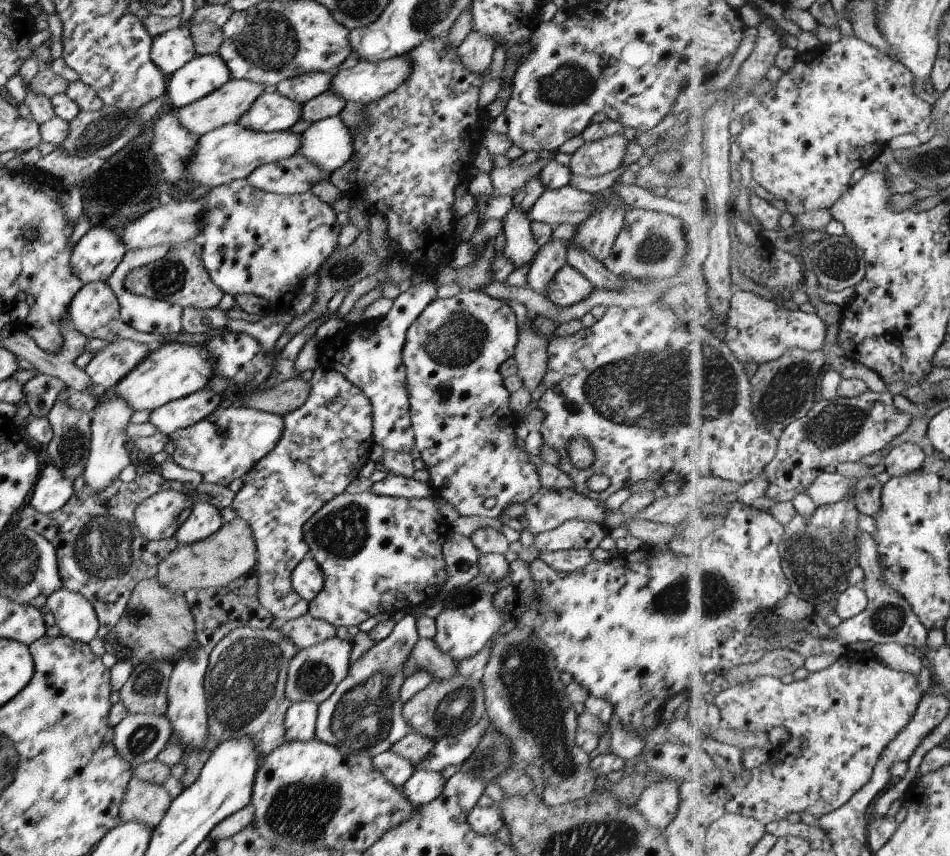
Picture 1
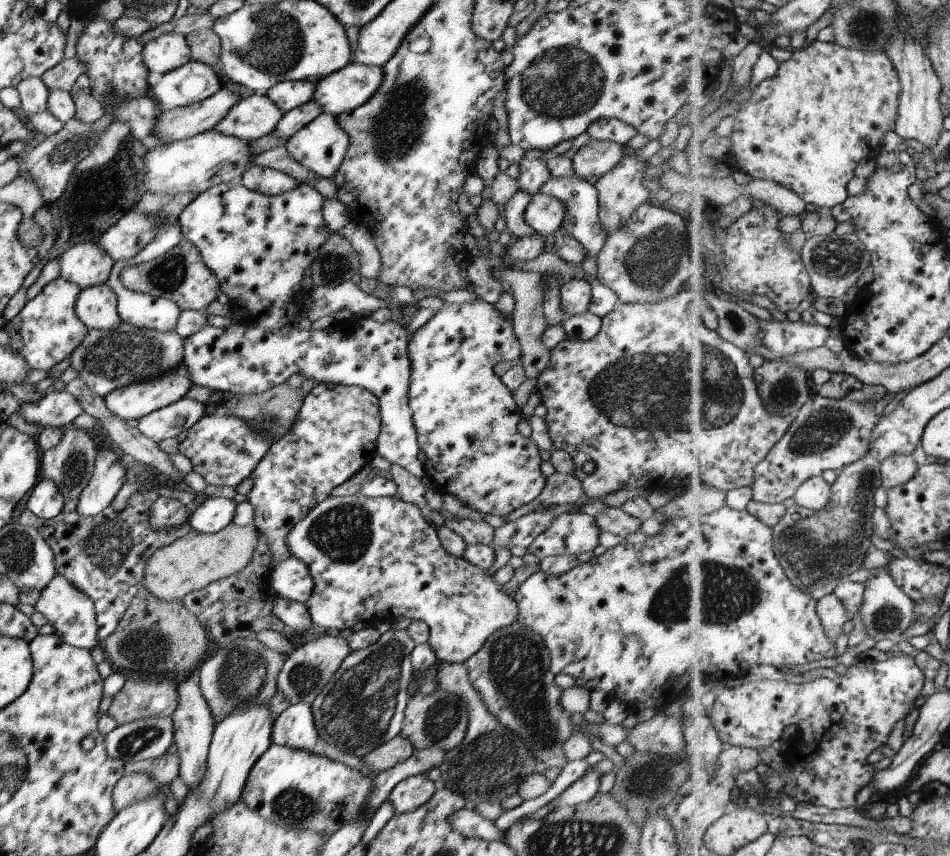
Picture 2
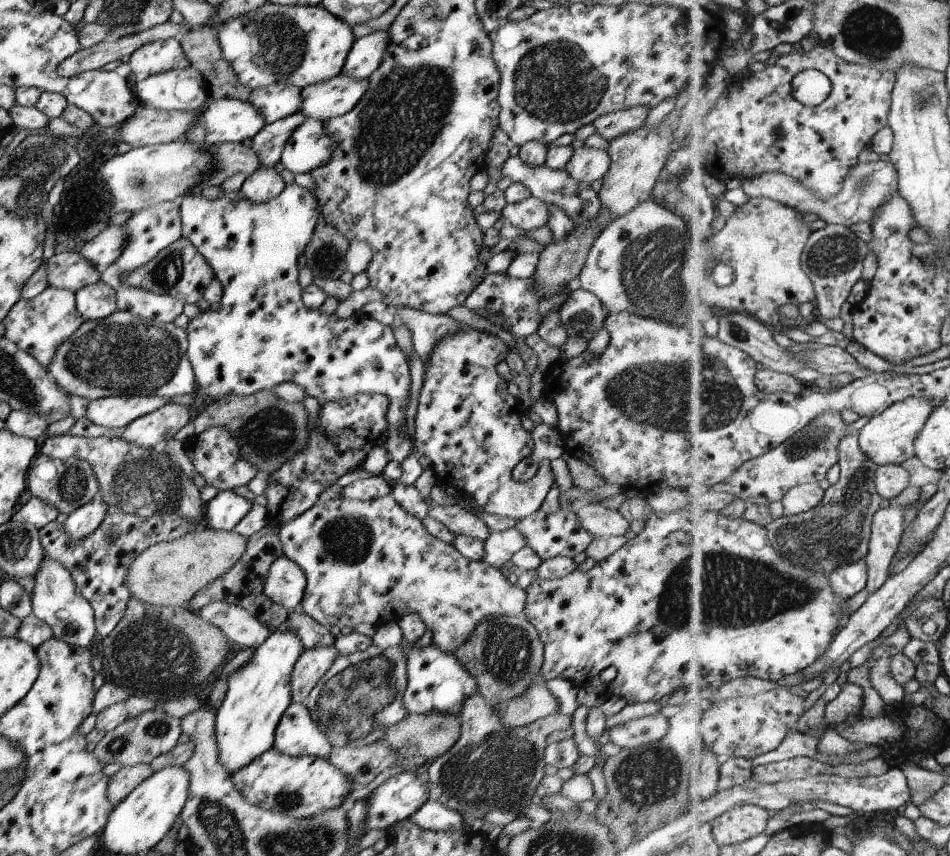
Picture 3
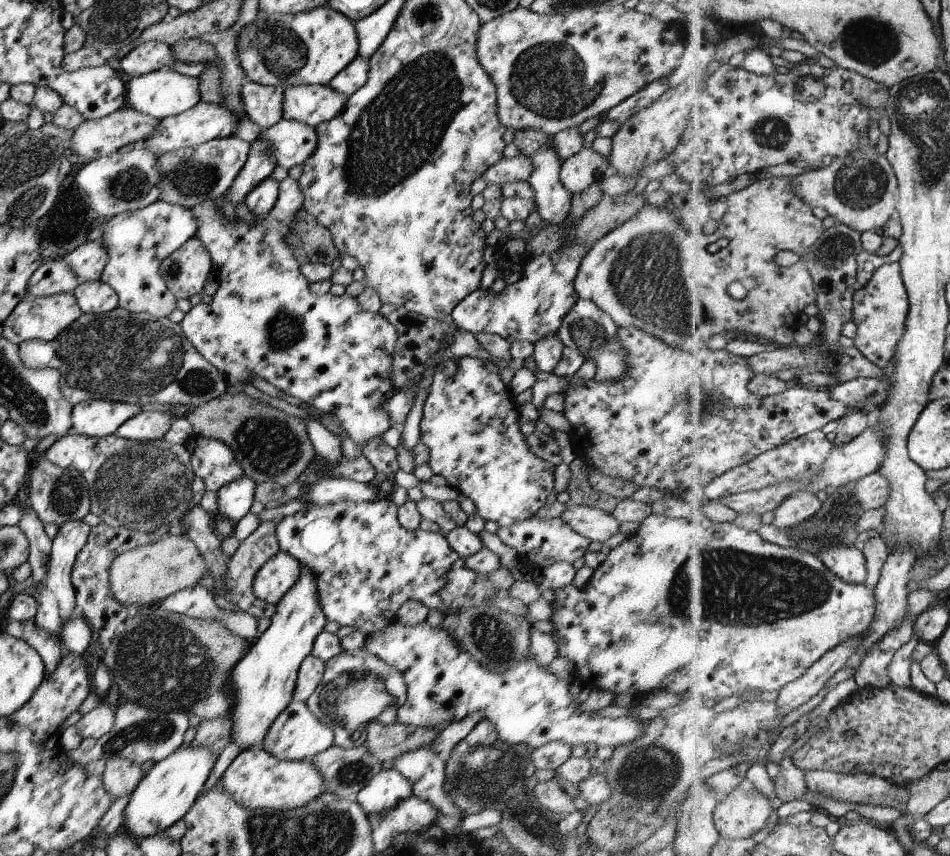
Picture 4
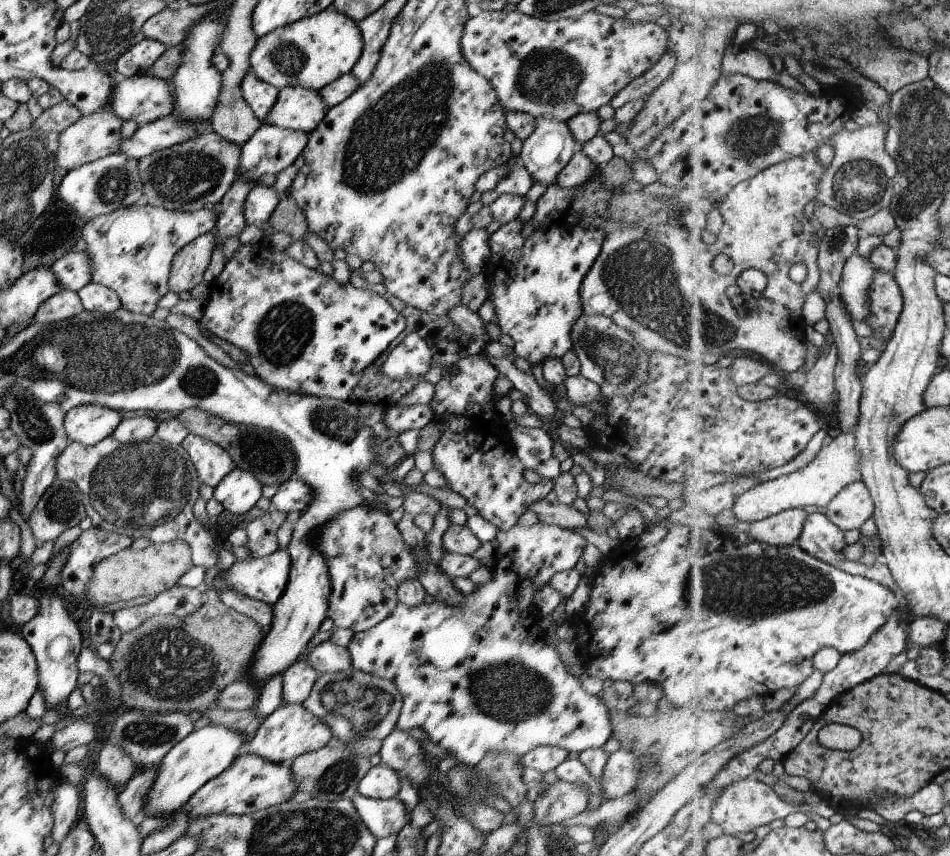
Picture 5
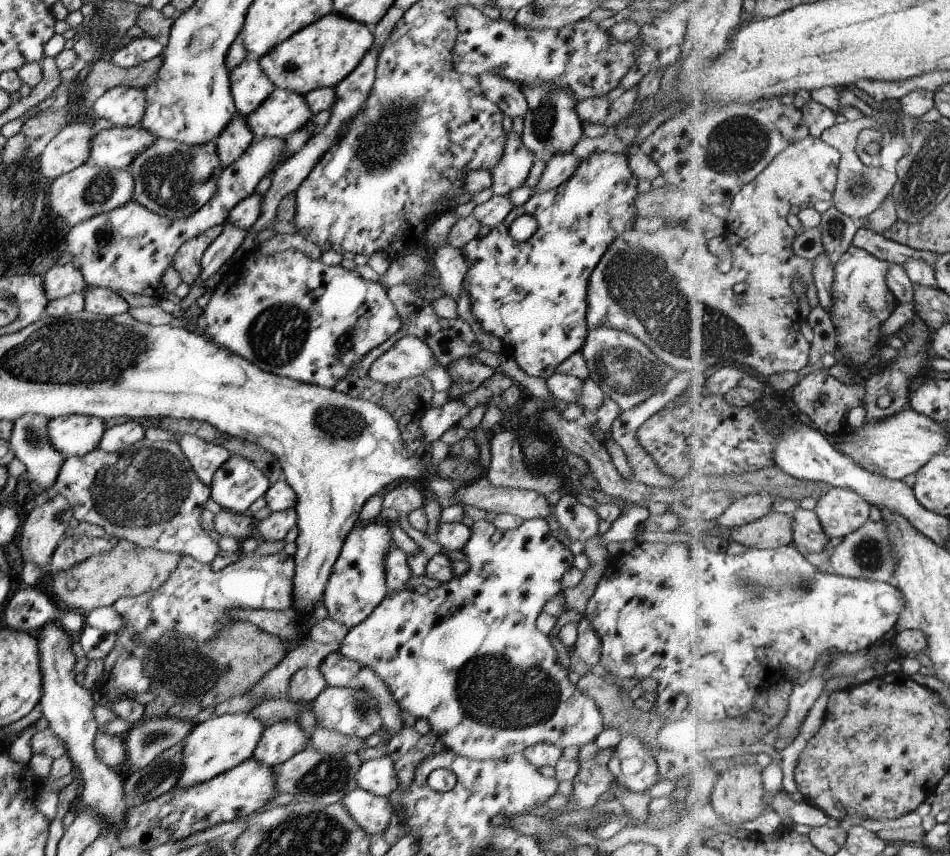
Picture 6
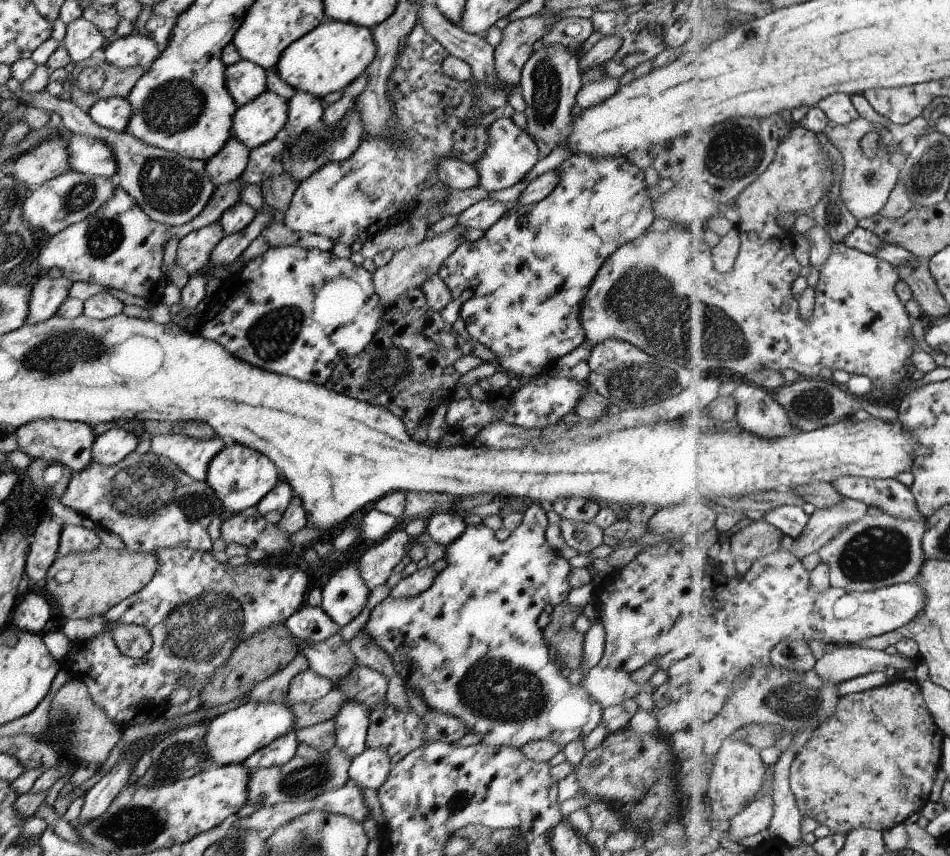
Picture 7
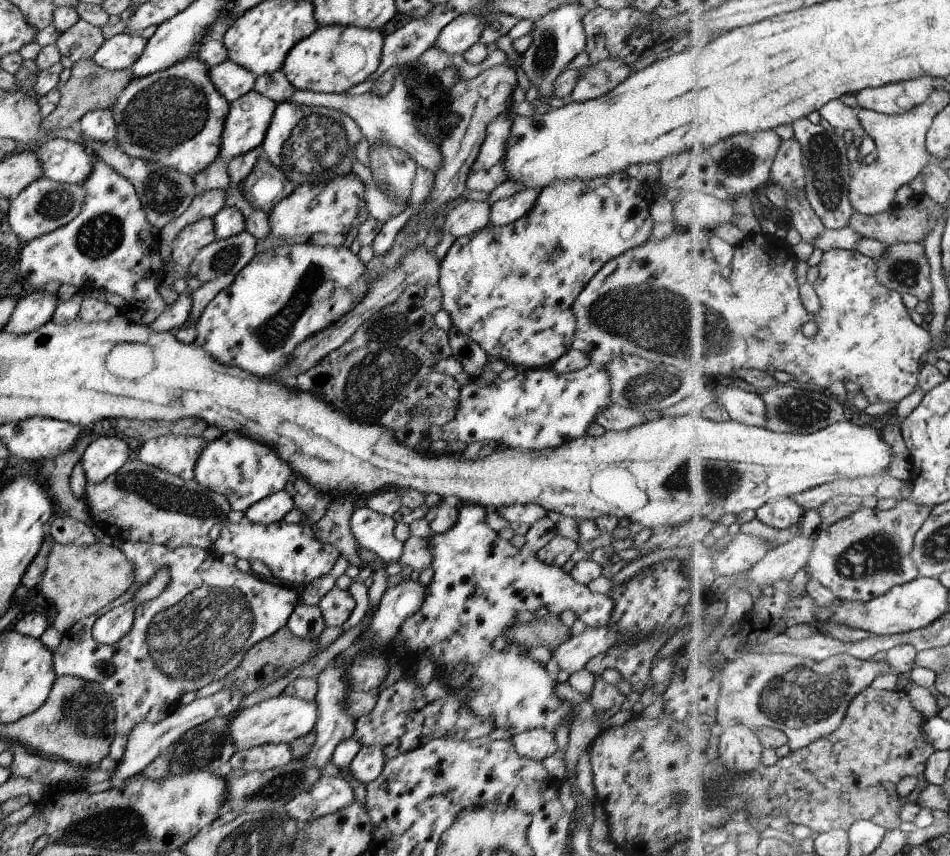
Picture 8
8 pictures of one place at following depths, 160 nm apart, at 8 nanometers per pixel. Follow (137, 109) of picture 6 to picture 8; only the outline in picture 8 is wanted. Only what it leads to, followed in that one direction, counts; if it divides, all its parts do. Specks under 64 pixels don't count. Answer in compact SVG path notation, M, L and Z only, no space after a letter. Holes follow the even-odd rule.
M97 109L86 112L74 126L83 140L91 139L105 143L116 136L116 124L111 109Z

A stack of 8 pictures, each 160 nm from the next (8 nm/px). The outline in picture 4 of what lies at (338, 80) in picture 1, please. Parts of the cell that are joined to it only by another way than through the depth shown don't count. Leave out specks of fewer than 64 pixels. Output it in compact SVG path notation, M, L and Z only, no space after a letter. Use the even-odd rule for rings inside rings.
M328 85L287 86L281 100L281 119L295 120L315 127L343 110L345 96Z

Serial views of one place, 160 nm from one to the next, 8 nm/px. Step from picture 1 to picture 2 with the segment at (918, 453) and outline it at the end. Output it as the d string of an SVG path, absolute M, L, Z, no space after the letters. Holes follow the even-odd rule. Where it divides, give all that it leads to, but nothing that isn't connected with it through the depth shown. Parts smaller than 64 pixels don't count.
M900 454L888 456L881 463L882 484L886 491L909 482L917 474L920 466L912 455Z

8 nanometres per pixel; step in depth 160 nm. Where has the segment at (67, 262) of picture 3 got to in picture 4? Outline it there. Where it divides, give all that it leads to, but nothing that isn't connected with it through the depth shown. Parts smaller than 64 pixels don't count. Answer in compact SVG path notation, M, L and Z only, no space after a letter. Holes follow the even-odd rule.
M62 259L47 260L31 274L25 296L39 298L58 293L72 293L79 284L77 276Z

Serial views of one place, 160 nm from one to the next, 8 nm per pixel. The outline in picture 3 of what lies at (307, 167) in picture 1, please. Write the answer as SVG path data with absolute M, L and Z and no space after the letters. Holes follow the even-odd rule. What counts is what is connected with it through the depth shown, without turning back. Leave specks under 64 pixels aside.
M259 167L243 181L241 194L251 202L262 203L275 198L285 184L273 168Z

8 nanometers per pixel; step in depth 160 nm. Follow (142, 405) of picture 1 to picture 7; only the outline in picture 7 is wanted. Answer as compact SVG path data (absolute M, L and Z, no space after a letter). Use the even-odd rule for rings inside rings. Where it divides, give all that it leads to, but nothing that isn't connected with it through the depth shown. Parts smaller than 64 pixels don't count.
M55 419L37 420L15 429L17 449L30 458L67 466L71 472L83 470L91 462L91 446L96 436L92 428L77 421Z

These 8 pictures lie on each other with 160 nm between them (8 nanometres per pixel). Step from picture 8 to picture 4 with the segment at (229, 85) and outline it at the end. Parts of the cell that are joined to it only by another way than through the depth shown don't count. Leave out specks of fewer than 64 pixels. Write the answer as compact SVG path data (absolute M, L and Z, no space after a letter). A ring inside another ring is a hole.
M245 80L241 85L242 108L247 118L259 129L269 128L281 119L281 100L284 87L259 85Z

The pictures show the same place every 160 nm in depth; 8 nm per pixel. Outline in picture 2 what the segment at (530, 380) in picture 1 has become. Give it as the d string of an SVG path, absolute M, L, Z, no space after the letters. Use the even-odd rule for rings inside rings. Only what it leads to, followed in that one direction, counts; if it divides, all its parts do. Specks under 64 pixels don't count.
M499 269L492 270L490 273L493 279L498 279L500 284L512 292L514 297L514 307L512 308L512 329L517 339L520 355L519 362L524 370L526 378L537 378L548 361L548 348L542 344L541 335L547 328L542 313L542 282L553 275L546 276L530 271L520 271L519 269Z

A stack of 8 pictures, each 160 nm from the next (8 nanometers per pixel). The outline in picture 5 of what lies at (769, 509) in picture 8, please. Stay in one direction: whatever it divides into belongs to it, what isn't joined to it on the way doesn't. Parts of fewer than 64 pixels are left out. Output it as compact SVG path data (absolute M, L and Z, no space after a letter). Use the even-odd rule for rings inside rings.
M825 513L809 514L797 544L814 558L829 565L846 560L843 556L847 546L845 532L835 526Z

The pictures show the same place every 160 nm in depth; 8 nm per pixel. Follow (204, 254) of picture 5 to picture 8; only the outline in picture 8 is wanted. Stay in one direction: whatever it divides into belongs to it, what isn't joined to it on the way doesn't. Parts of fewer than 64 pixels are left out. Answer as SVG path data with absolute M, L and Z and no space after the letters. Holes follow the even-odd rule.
M209 217L185 226L170 244L171 258L177 269L186 271L199 250L214 240L213 221Z

